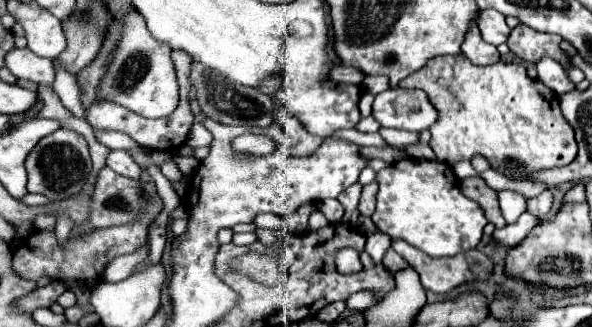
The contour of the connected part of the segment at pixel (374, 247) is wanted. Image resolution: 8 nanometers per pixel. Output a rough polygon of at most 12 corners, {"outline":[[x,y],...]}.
{"outline":[[382,232],[366,242],[374,264],[382,264],[390,238]]}

